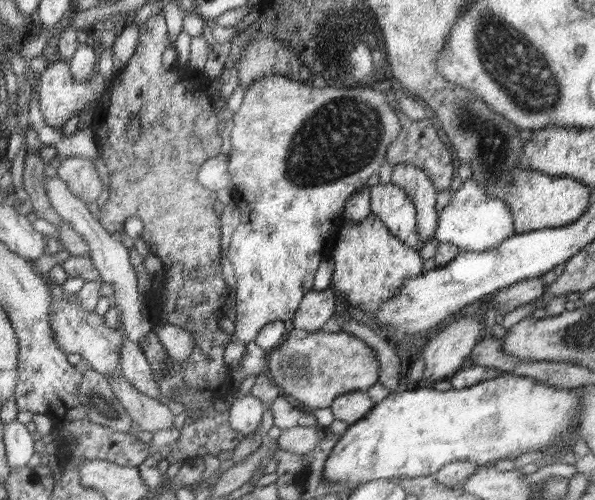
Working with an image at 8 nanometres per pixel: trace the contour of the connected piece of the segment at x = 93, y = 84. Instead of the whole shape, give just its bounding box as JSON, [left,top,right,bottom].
[39,59,104,129]

